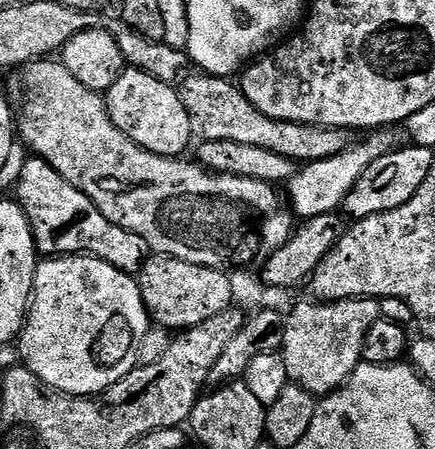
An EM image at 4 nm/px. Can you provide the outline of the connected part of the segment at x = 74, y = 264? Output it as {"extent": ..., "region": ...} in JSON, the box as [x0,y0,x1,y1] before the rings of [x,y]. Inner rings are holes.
{"extent":[19,256,151,396],"region":[[[54,256],[37,265],[33,294],[19,337],[20,363],[49,388],[66,396],[98,396],[138,367],[137,347],[151,329],[140,283],[130,273],[94,256]]]}

